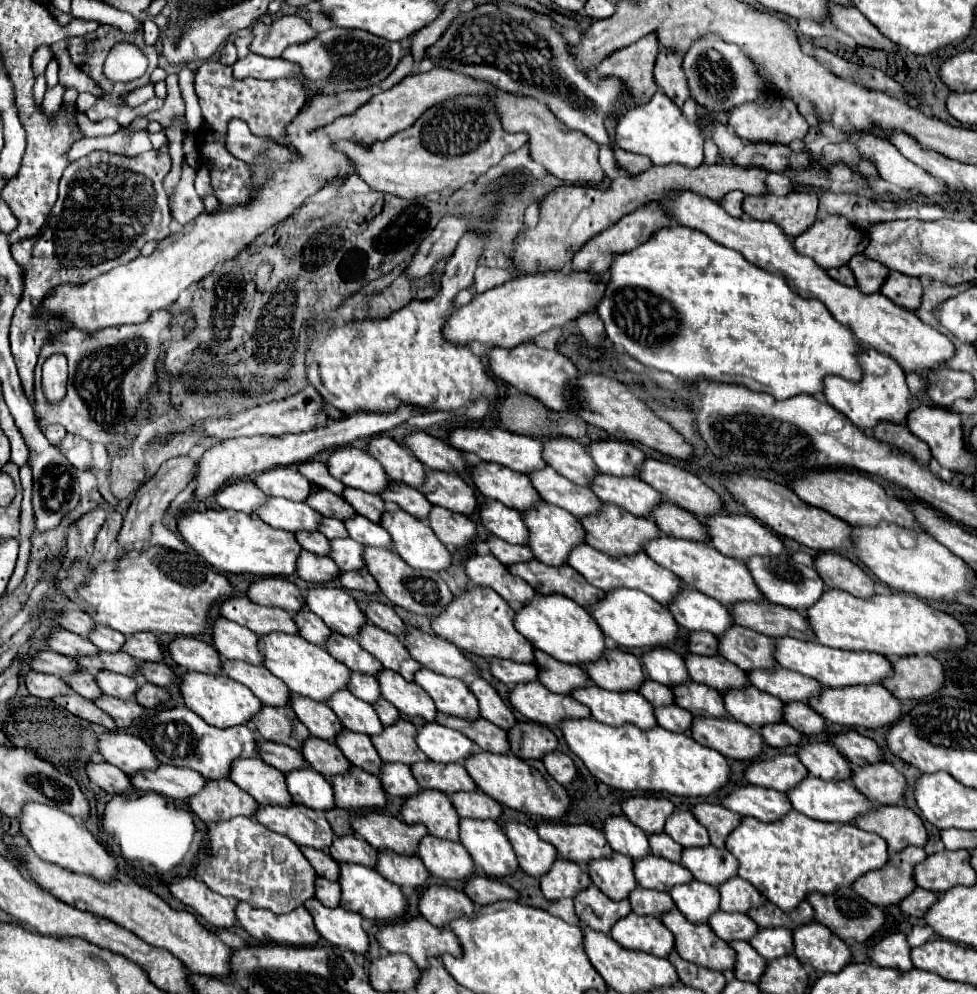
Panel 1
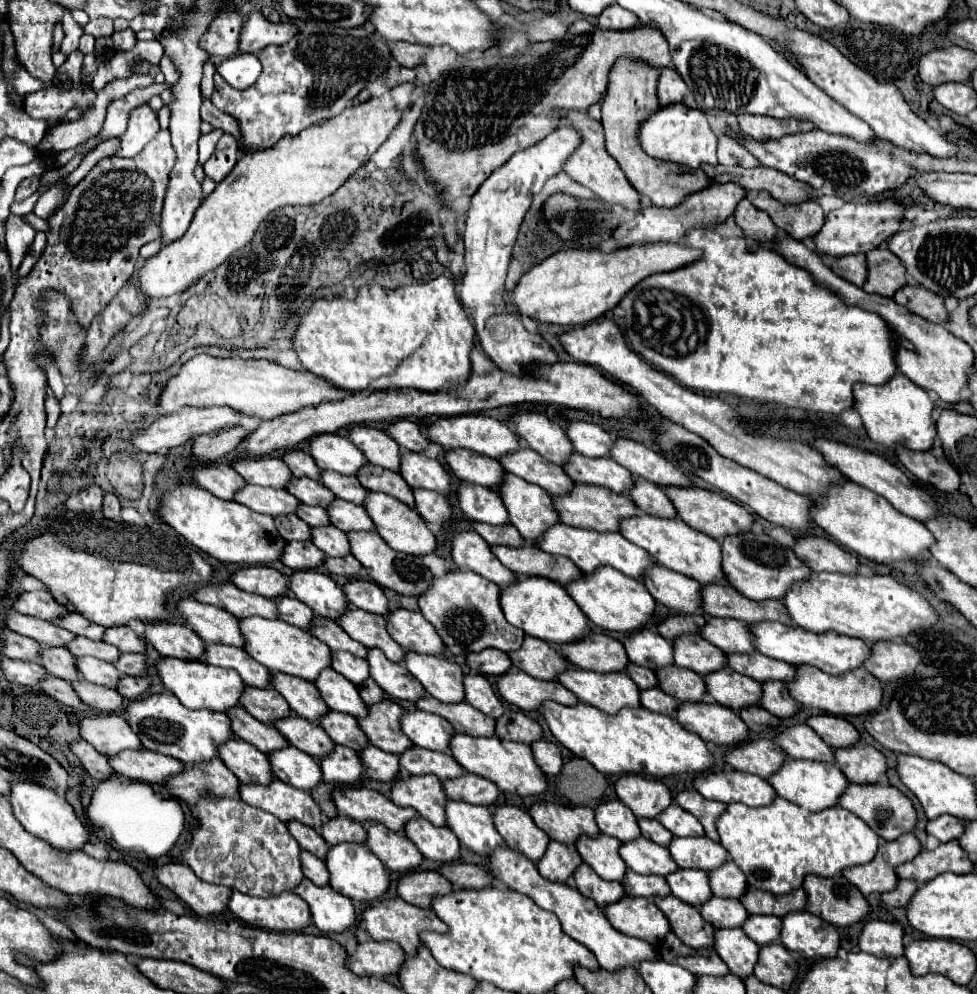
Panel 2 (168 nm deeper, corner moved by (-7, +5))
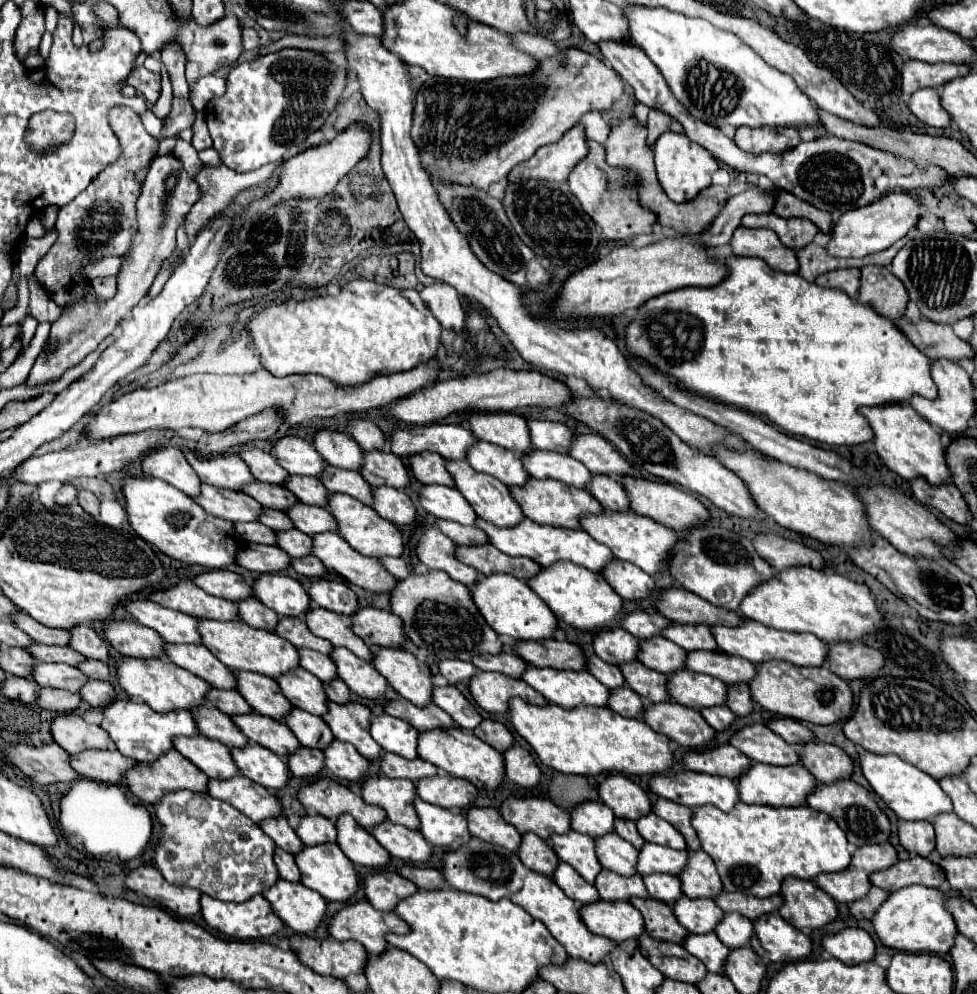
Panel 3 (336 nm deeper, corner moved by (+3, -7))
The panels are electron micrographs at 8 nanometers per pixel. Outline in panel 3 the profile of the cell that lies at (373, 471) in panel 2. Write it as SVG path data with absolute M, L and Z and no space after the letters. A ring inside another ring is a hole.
M329 467L329 469L325 469L325 475L321 475L319 479L329 489L329 493L345 493L345 495L351 495L351 497L363 501L365 505L373 503L371 485L363 479L363 475L359 471Z

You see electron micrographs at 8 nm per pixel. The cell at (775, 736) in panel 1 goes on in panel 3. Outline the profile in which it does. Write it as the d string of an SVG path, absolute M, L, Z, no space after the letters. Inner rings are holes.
M717 707L717 709L701 709L701 715L715 731L727 731L735 723L735 713L729 707Z

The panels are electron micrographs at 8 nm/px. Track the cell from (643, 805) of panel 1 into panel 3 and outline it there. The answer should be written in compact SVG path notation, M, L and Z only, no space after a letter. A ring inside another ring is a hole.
M607 777L599 785L599 797L601 801L613 809L615 817L637 821L651 813L651 801L647 793L627 777Z

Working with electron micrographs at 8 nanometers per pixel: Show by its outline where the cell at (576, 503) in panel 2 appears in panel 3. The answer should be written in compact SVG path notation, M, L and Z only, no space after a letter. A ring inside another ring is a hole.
M529 479L529 485L525 489L511 489L513 499L521 505L523 513L541 525L551 527L565 527L565 529L581 529L581 517L583 515L599 515L603 513L603 505L591 497L585 489L573 489L569 485L561 485L559 481L537 481Z

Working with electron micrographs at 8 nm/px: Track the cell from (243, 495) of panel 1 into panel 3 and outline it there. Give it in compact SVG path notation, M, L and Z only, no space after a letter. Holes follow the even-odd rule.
M165 447L159 449L159 453L149 453L143 461L143 471L149 477L167 481L189 497L201 495L201 479L177 447Z

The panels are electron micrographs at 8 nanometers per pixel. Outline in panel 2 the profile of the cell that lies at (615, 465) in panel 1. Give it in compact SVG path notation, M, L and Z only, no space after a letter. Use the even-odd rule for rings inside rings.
M571 421L565 425L565 433L567 433L567 439L573 443L573 447L587 457L607 457L613 445L613 439L609 437L609 433L595 423Z

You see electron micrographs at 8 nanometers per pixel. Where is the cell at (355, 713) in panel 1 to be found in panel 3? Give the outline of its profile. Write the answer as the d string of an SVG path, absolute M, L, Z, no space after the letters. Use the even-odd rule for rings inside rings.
M295 669L293 673L287 673L285 677L277 679L283 695L299 709L323 717L329 709L327 709L327 693L323 687L323 681L313 677L309 671L305 669Z

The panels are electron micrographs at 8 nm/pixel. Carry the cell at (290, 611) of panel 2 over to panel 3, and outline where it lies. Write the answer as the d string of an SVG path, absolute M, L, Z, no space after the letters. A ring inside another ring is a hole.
M251 597L251 601L241 601L239 603L239 617L243 623L247 623L249 627L255 629L265 629L265 631L275 631L277 623L279 623L279 615L265 607L259 599Z

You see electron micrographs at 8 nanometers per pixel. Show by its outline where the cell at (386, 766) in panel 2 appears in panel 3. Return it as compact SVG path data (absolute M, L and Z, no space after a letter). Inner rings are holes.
M335 741L329 749L325 749L325 767L337 779L345 779L351 783L361 783L369 773L371 761L365 759L353 745Z

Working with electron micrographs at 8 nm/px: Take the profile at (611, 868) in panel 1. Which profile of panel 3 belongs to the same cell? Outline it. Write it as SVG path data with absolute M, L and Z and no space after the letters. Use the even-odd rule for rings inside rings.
M569 831L565 835L553 835L549 845L555 849L557 857L569 863L587 883L595 883L595 877L601 873L601 863L595 853L595 841L577 831Z

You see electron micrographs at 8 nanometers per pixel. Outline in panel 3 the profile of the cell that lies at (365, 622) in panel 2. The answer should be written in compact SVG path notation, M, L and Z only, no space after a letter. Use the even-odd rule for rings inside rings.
M317 607L317 609L311 609L305 615L305 623L313 631L313 635L331 641L335 647L349 649L349 651L353 651L357 657L361 657L365 661L373 661L371 647L365 645L365 641L361 641L361 637L357 637L353 633L351 617L337 615L333 611Z

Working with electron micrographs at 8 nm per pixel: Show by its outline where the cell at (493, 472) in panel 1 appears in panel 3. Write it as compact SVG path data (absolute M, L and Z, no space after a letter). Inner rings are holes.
M417 453L409 459L409 469L413 471L415 479L425 485L447 485L455 487L451 473L445 467L445 461L437 453Z

